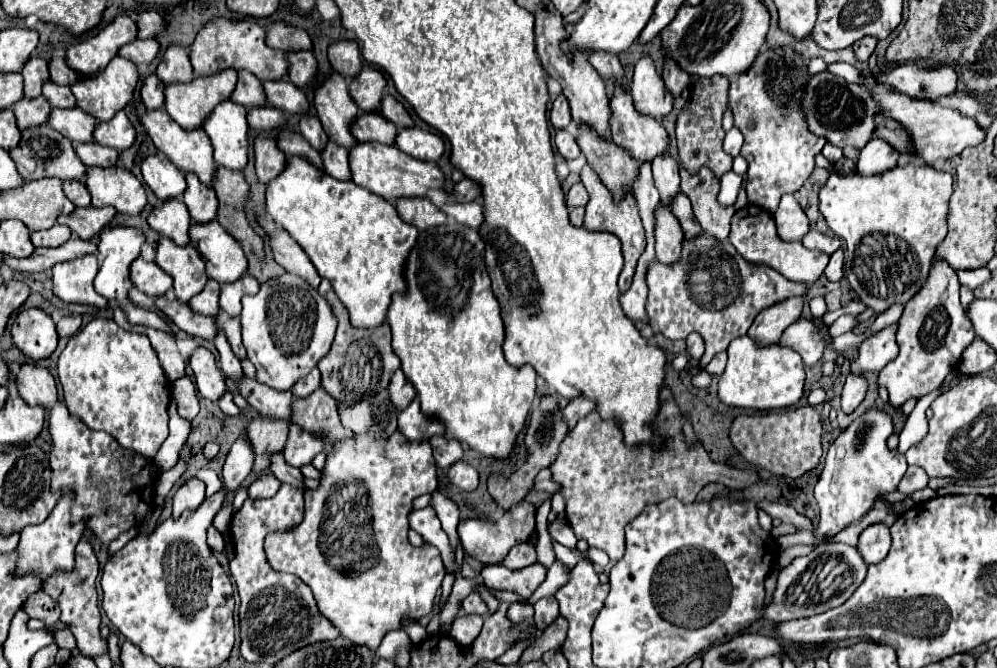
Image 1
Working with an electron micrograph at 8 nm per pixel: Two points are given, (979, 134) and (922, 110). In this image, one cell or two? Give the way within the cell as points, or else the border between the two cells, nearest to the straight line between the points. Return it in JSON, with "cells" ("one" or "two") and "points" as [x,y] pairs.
{"cells":"one","points":[[951,118]]}

